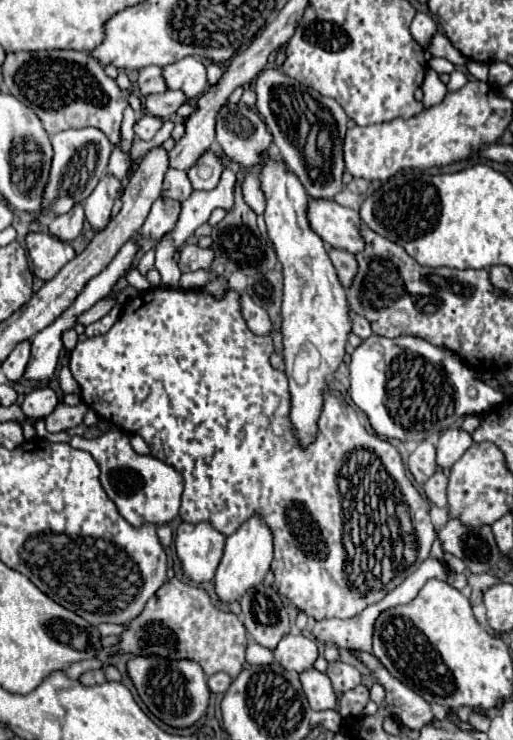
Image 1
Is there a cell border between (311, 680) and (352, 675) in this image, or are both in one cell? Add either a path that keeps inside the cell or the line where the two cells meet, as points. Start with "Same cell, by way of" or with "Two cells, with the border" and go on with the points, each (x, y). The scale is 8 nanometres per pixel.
Two cells, with the border (326, 672), (326, 675), (328, 675), (328, 677), (330, 677), (330, 679), (332, 680), (334, 691), (337, 693), (337, 696), (339, 696)

